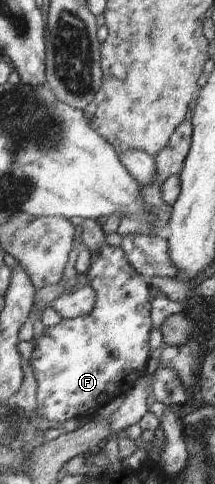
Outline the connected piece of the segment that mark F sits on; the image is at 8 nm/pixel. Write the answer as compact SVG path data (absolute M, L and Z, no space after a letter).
M106 243L91 253L86 283L95 291L94 309L88 315L46 326L42 335L31 341L33 351L28 363L36 380L37 415L49 421L66 423L72 417L92 418L114 394L127 394L146 375L151 351L148 340L153 327L152 289L146 278L131 266L120 246Z

